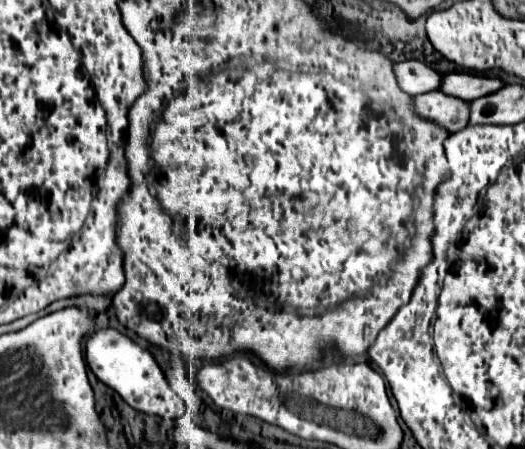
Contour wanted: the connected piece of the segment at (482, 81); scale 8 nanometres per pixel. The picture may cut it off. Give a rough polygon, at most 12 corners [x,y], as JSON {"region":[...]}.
{"region":[[463,72],[445,74],[439,90],[461,100],[497,92],[503,84]]}

